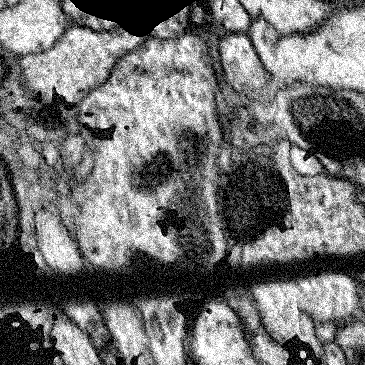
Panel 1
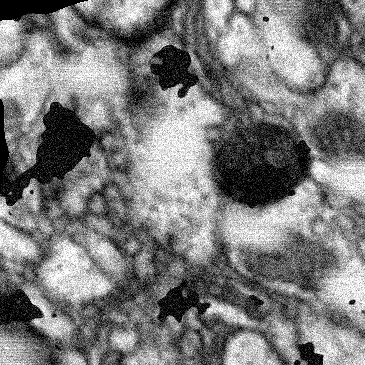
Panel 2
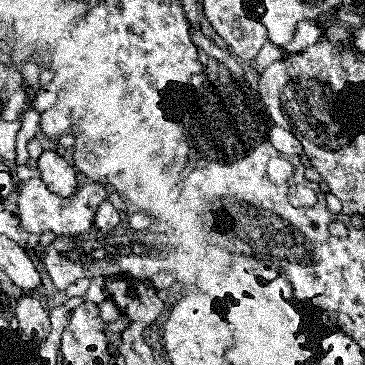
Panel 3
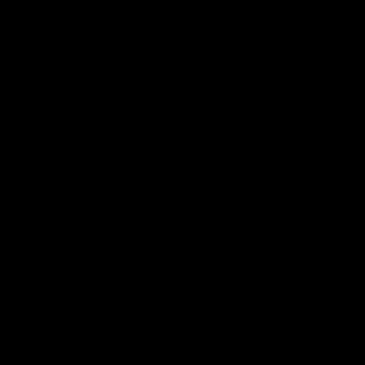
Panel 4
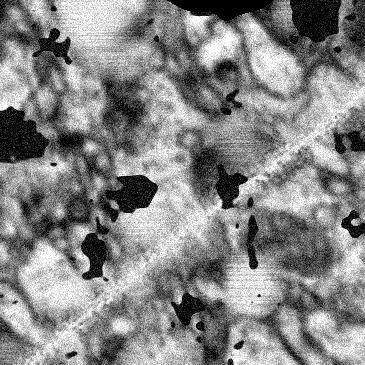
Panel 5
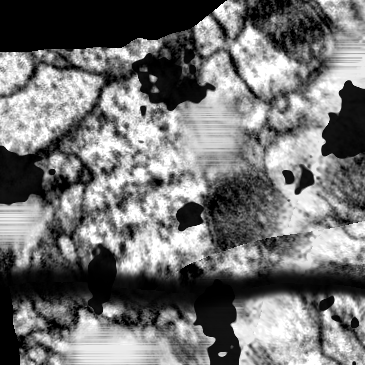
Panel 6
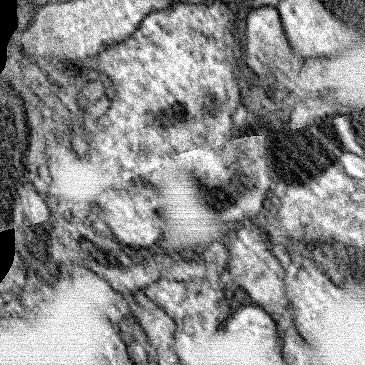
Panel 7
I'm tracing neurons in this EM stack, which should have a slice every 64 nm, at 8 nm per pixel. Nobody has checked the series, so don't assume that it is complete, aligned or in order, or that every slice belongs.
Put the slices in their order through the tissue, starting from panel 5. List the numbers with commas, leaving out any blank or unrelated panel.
5, 2, 3, 6, 7, 1

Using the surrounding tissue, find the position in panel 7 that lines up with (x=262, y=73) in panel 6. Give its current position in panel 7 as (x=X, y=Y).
(x=306, y=37)

